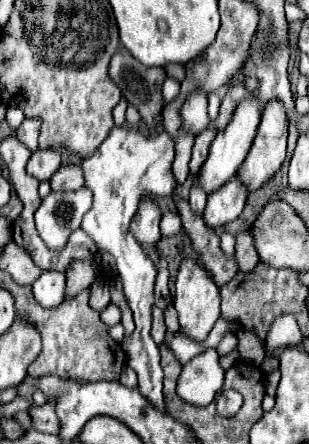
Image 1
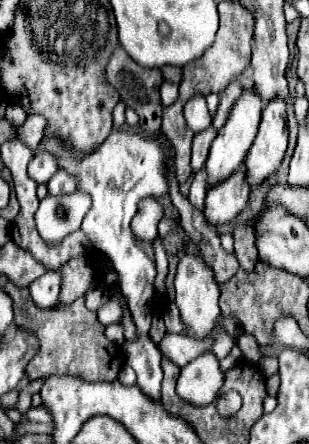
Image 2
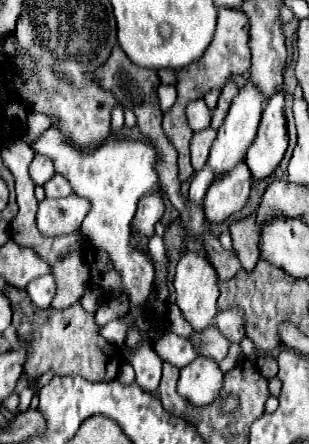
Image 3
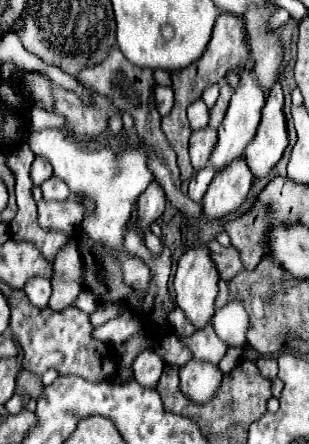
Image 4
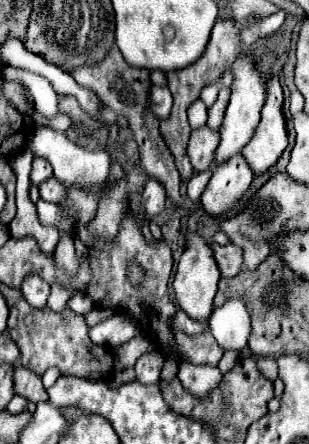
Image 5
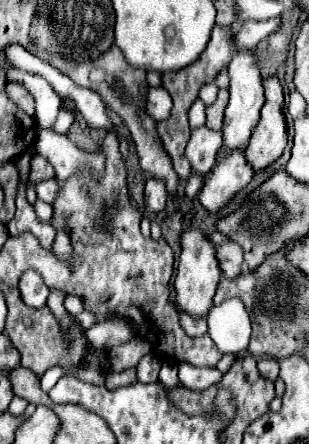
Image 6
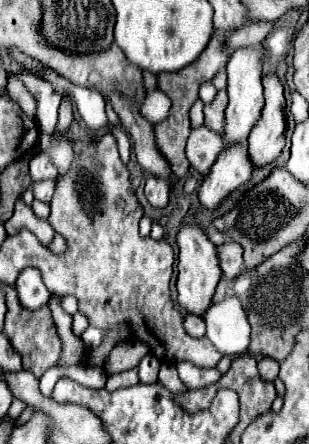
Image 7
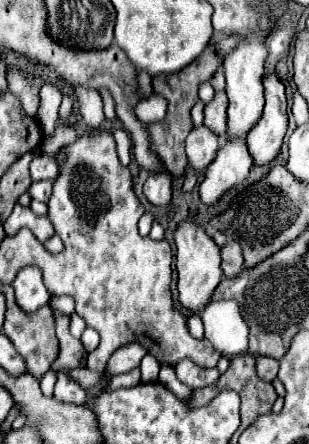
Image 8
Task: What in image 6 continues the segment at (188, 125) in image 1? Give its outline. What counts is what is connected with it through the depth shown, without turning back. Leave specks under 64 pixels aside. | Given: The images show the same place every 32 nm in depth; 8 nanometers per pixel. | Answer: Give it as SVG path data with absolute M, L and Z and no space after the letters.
M194 102L192 104L192 108L190 108L190 112L188 112L188 116L190 116L190 126L192 128L198 128L198 126L202 126L204 122L206 122L206 114L204 114L204 102Z

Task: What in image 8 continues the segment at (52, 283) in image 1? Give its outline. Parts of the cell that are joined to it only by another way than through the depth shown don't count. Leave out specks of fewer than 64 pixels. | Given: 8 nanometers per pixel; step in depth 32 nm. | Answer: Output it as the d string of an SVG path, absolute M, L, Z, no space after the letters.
M36 266L22 268L16 274L12 286L14 286L16 304L24 312L36 312L38 308L42 308L50 300L50 294L48 294L48 290L42 284L42 272Z

